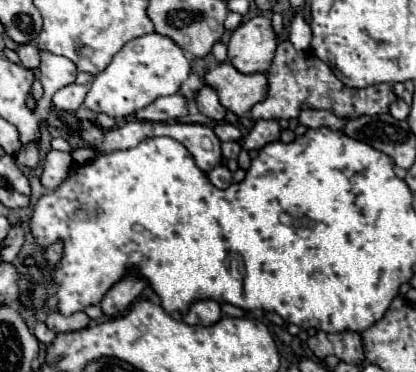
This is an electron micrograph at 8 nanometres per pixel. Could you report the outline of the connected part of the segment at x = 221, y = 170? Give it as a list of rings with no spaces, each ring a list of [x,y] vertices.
[[[217,165],[215,169],[211,169],[209,179],[217,189],[227,189],[231,185],[231,173],[225,165]]]

